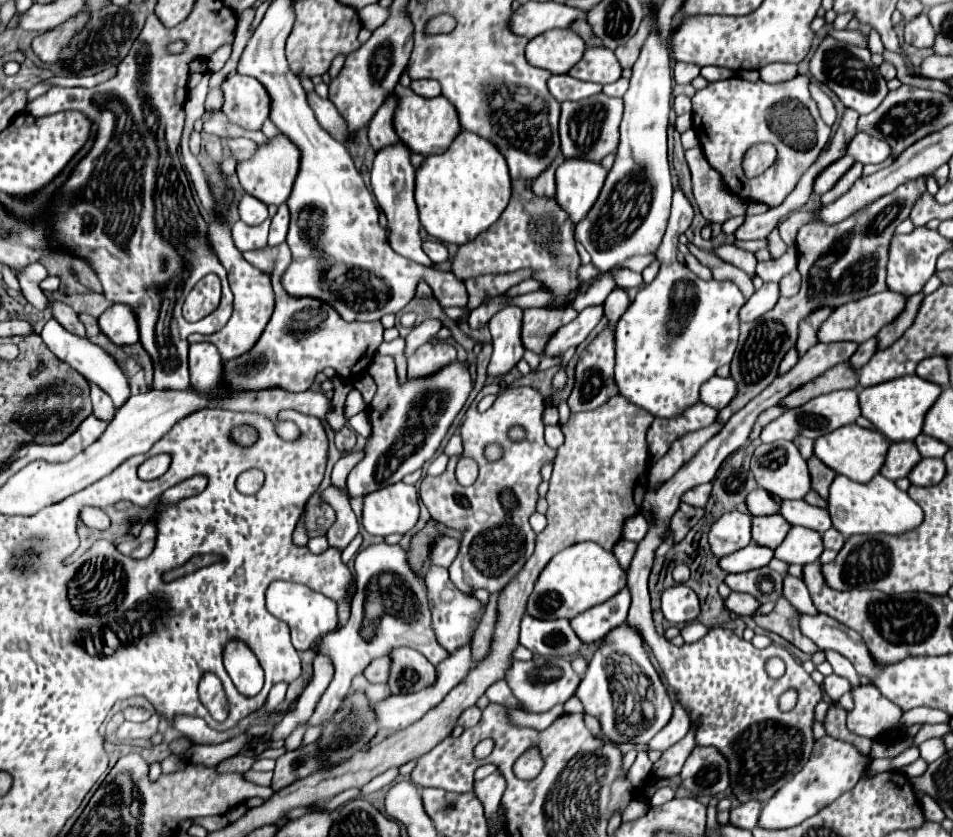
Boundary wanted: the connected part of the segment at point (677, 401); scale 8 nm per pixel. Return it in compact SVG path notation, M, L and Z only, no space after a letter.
M682 187L674 189L672 197L672 215L668 221L666 235L656 251L660 259L660 273L650 285L644 285L634 303L622 315L622 321L616 325L616 385L622 397L630 403L646 409L658 419L674 419L682 415L688 407L700 401L700 387L714 377L716 369L730 363L736 343L738 343L738 311L744 305L740 289L732 281L702 281L688 267L680 265L677 259L678 239L692 223L694 209L686 199Z

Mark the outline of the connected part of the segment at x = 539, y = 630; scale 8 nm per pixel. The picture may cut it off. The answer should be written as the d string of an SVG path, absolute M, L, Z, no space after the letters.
M532 615L522 617L520 643L542 657L570 657L584 645L568 619L536 619Z

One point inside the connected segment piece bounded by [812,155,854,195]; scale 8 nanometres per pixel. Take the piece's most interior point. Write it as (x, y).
(826, 179)

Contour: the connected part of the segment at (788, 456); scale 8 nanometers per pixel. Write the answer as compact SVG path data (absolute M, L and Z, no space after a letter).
M774 441L768 445L762 443L752 455L752 469L758 485L780 499L804 499L810 491L810 471L806 459L792 441Z

